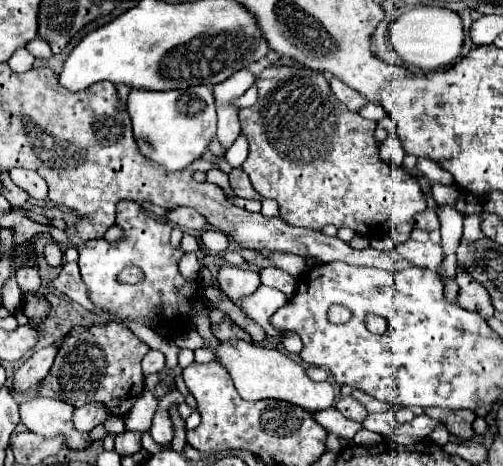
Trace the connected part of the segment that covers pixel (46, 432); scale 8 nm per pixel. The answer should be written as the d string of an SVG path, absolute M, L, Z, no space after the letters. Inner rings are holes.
M37 392L29 394L27 400L19 404L19 416L27 430L41 434L41 436L67 436L67 446L73 450L87 448L87 434L81 434L71 424L73 406L67 402L61 402L57 398L45 398L37 396Z

